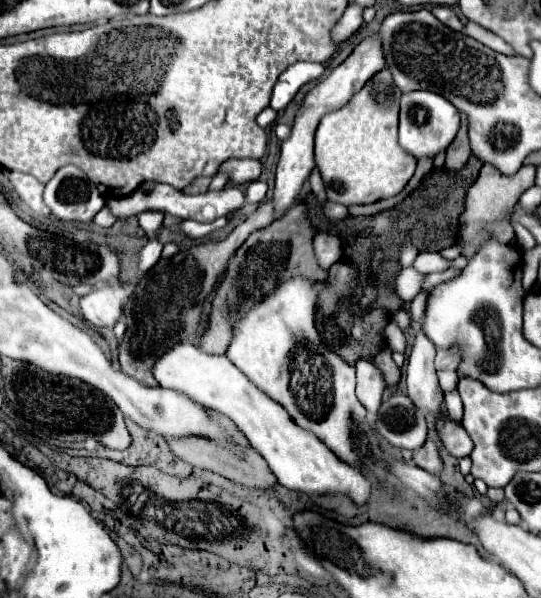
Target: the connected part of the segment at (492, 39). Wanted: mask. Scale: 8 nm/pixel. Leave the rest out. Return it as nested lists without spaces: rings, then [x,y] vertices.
[[[467,22],[465,24],[465,30],[463,30],[465,34],[469,34],[471,38],[475,38],[477,42],[481,42],[481,44],[485,44],[485,46],[489,46],[491,50],[495,50],[495,52],[499,52],[499,54],[517,54],[505,40],[501,40],[497,34],[493,34],[493,32],[489,32],[489,30],[485,30],[483,26],[479,26],[479,24],[473,24],[473,22]]]

